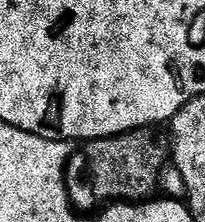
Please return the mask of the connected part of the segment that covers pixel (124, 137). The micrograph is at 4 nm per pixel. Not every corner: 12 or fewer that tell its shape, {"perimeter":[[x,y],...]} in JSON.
{"perimeter":[[151,131],[87,141],[104,202],[157,195],[166,152]]}

